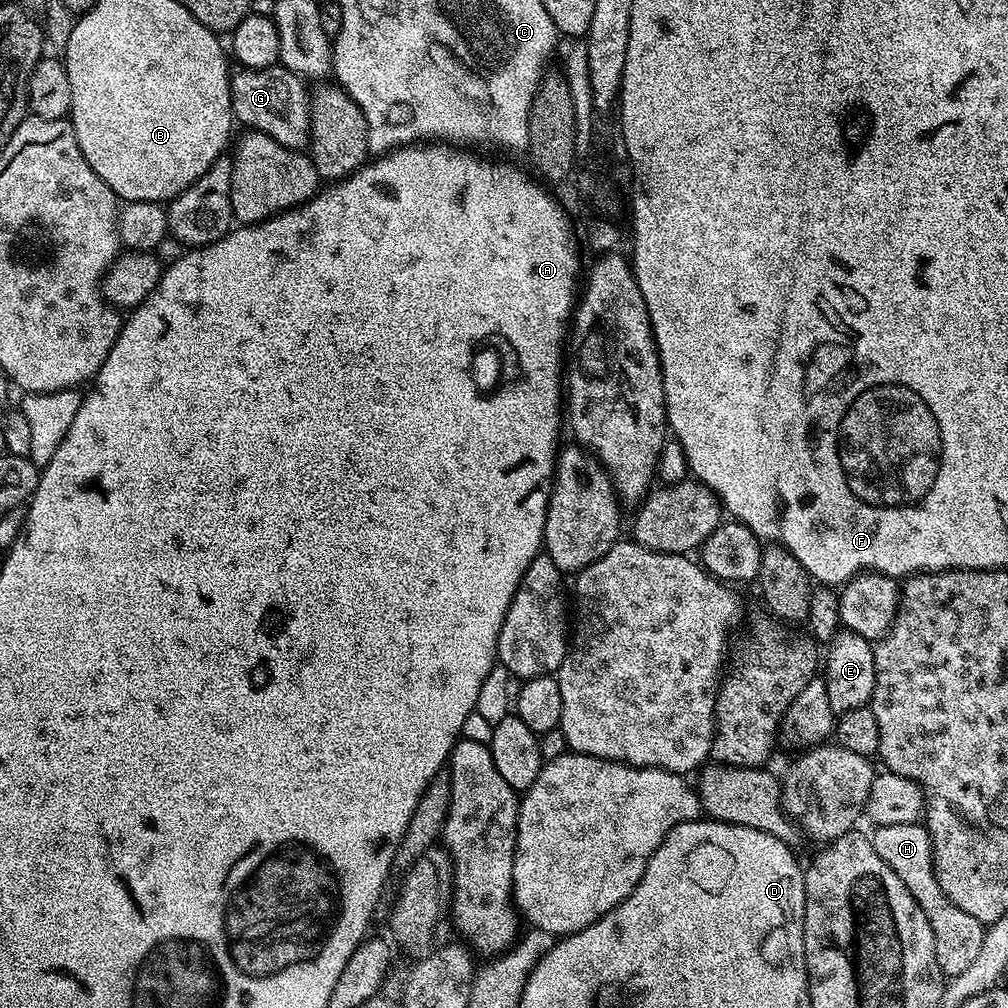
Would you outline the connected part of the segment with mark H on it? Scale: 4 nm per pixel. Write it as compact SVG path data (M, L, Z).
M923 823L915 824L895 824L886 826L885 824L873 827L870 832L870 839L874 850L878 850L878 858L902 878L906 890L914 894L918 906L926 914L926 922L930 922L930 930L934 930L934 950L938 958L938 966L943 970L945 977L951 978L962 974L962 970L978 958L978 950L982 950L982 938L986 928L978 922L978 918L970 918L966 910L958 910L950 898L938 884L936 877L936 863L932 860L932 839Z

